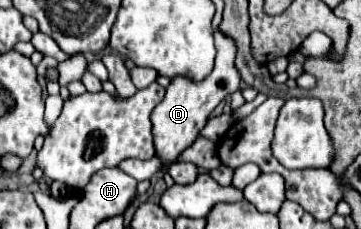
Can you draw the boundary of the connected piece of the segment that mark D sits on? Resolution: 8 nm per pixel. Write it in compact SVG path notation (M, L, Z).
M215 30L213 36L215 36L217 56L215 56L215 66L213 66L211 74L205 76L203 80L193 80L189 76L177 76L175 80L171 80L171 84L167 86L165 98L155 106L155 110L151 114L155 152L165 162L165 168L163 170L167 170L169 164L173 164L175 158L197 140L199 130L207 124L209 114L215 110L215 106L223 98L227 98L229 94L233 94L239 88L241 76L239 76L239 72L235 68L237 46L221 30Z

